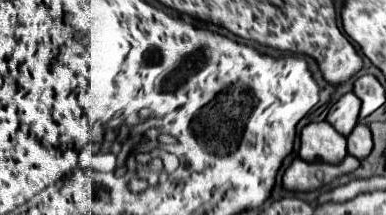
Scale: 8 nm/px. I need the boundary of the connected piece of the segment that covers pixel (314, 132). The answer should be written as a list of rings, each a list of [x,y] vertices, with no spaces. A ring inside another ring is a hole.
[[[328,121],[308,123],[300,135],[300,157],[304,161],[340,163],[348,155],[346,137],[340,135]]]

